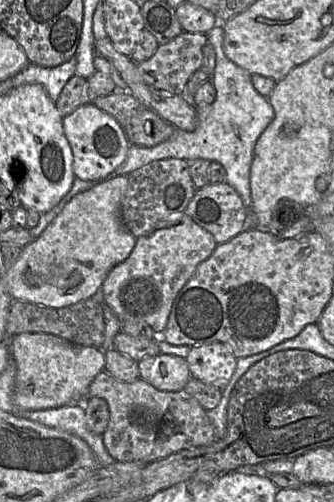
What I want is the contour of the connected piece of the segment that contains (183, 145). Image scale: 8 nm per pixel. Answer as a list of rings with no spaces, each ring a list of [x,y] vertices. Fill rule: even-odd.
[[[218,23],[208,32],[208,42],[216,51],[216,68],[212,76],[216,98],[210,105],[195,107],[197,126],[193,131],[176,128],[171,137],[153,147],[130,144],[124,162],[113,172],[115,176],[127,175],[153,161],[177,158],[192,162],[206,159],[220,163],[226,171],[226,179],[249,210],[252,204],[250,190],[250,168],[256,142],[274,119],[274,109],[268,97],[262,95],[254,84],[253,75],[231,61],[224,50],[223,24]]]

